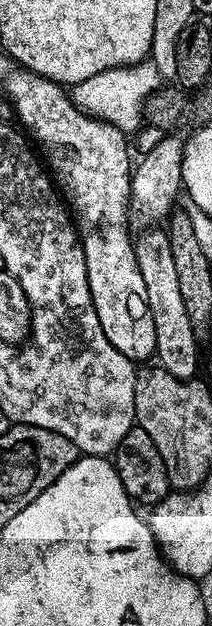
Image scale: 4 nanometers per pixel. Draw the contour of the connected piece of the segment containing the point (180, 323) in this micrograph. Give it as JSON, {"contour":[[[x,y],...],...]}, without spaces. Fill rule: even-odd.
{"contour":[[[148,226],[141,236],[135,237],[136,261],[142,274],[142,282],[146,282],[146,302],[150,306],[150,314],[154,318],[154,334],[156,350],[154,353],[159,367],[165,368],[174,378],[191,380],[196,372],[196,331],[190,326],[190,314],[186,314],[186,305],[182,302],[182,293],[178,287],[178,274],[174,267],[174,254],[170,254],[170,238],[160,226]]]}

